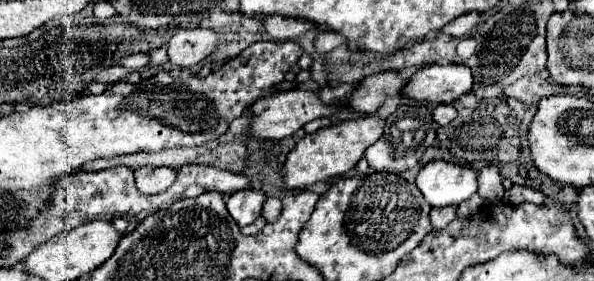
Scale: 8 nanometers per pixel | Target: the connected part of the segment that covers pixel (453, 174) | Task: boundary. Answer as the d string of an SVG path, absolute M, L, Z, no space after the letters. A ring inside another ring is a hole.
M432 161L418 173L416 187L432 207L460 205L478 191L478 175L468 167Z

